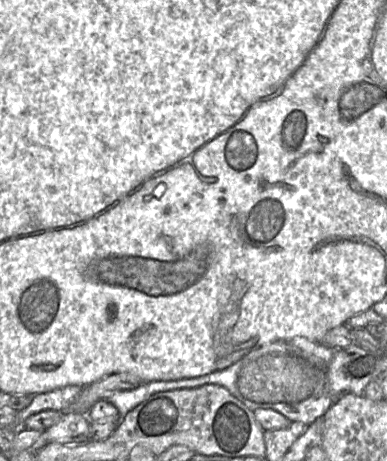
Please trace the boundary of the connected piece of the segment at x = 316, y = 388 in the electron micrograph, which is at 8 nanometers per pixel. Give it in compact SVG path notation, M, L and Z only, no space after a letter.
M304 337L277 340L251 350L223 370L194 378L142 383L132 389L115 391L105 399L117 407L122 419L155 393L217 384L225 387L252 411L259 408L272 409L291 422L298 421L308 426L321 418L335 402L327 385L327 367L334 352L335 349L309 341Z

